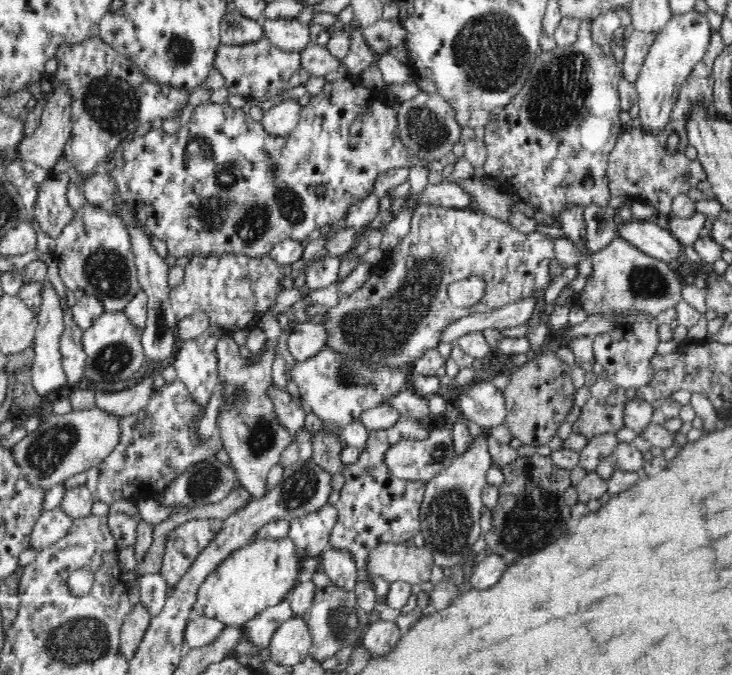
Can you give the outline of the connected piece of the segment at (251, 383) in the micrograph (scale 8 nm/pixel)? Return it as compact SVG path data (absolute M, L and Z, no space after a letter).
M223 329L215 344L217 384L222 388L222 404L217 416L217 437L230 456L231 466L238 472L239 482L258 500L266 495L270 468L280 463L282 452L295 438L282 423L269 394L274 387L272 363L276 348L266 349L260 361L250 364L248 359L240 354L233 333L231 329Z

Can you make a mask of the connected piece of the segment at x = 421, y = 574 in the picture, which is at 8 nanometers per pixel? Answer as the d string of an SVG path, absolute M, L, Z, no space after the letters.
M388 543L371 554L368 573L388 582L404 581L411 585L430 581L435 566L432 552L425 546Z

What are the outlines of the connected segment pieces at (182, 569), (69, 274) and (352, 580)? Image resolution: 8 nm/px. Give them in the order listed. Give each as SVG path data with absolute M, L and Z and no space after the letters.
M215 519L188 520L167 534L163 563L157 573L164 577L168 593L174 590L200 552L218 534L222 524Z
M86 202L78 207L55 241L55 252L52 258L56 261L60 278L66 287L64 302L68 308L71 309L83 296L95 296L102 301L104 312L123 312L129 302L140 292L130 235L122 220L110 209L110 204L91 205Z
M327 548L322 553L324 570L334 586L343 592L354 592L357 583L357 568L350 553Z

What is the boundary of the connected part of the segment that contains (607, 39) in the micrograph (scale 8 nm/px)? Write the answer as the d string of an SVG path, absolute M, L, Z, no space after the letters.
M620 8L606 12L599 18L590 21L590 37L598 46L611 44L615 40L616 34L631 24L629 8Z

